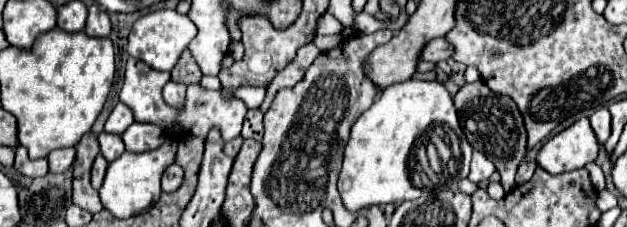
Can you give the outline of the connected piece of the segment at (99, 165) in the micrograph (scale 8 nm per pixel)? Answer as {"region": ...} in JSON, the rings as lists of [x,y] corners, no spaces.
{"region":[[[102,154],[96,156],[94,160],[94,166],[92,166],[92,186],[98,190],[102,186],[102,180],[104,180],[104,174],[106,174],[106,168],[108,168],[108,162]]]}

